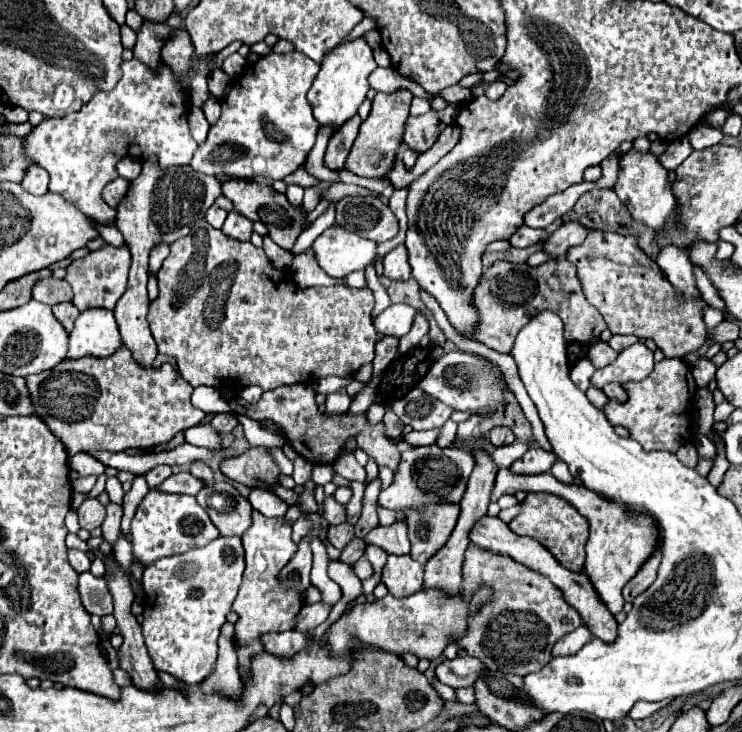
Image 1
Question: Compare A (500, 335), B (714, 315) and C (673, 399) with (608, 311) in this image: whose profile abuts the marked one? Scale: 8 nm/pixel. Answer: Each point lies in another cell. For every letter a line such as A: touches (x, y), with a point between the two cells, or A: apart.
A: touches (584, 294)
B: touches (702, 318)
C: touches (675, 357)

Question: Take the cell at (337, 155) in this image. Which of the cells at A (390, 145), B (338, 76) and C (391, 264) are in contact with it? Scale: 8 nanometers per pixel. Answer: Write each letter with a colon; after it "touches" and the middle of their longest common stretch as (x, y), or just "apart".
A: touches (352, 144)
B: touches (344, 122)
C: apart

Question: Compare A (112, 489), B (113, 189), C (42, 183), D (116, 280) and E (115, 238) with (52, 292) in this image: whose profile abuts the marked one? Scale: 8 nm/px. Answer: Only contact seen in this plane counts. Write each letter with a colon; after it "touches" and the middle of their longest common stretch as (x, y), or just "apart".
A: apart
B: apart
C: apart
D: touches (70, 287)
E: apart

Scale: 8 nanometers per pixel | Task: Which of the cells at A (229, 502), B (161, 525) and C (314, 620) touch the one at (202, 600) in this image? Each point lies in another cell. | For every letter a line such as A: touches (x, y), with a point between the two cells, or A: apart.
A: touches (230, 535)
B: touches (180, 553)
C: apart

